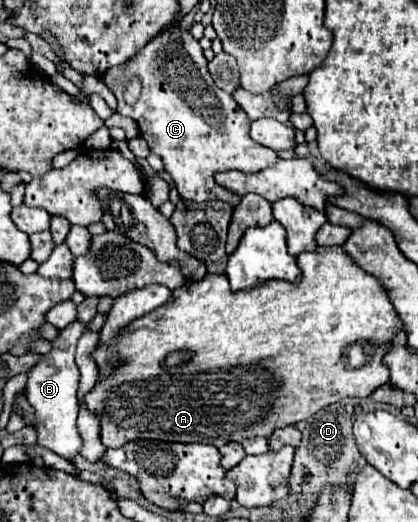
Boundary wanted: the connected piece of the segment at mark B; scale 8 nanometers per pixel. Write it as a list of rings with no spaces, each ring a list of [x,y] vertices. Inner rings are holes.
[[[99,315],[91,323],[75,321],[73,325],[65,327],[59,333],[59,337],[53,341],[53,351],[49,355],[43,355],[41,363],[37,363],[29,371],[25,395],[37,413],[37,435],[39,435],[37,443],[41,447],[49,447],[51,451],[55,451],[63,459],[69,459],[71,463],[75,463],[75,457],[81,455],[81,449],[83,449],[83,439],[79,437],[79,431],[75,425],[77,411],[79,411],[77,397],[75,397],[79,387],[79,369],[75,365],[75,345],[85,331],[99,333],[99,329],[103,327],[103,321],[105,317]]]

